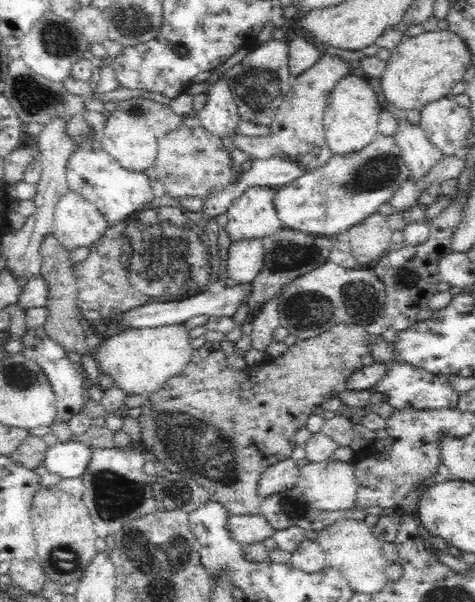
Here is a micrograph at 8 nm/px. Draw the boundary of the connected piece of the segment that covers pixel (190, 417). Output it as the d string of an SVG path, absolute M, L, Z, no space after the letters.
M358 323L334 325L334 327L330 328L330 331L320 333L316 337L296 341L281 356L276 358L270 357L259 366L246 366L241 370L232 370L228 366L224 352L220 348L220 342L205 342L204 345L192 352L190 361L182 370L182 373L170 377L158 391L149 394L149 405L144 405L141 408L141 416L138 418L141 426L140 443L145 445L147 452L154 454L158 462L165 465L167 471L185 474L190 478L194 478L194 481L210 494L210 501L222 504L228 512L236 515L260 514L262 499L258 496L258 483L262 472L266 471L266 468L269 468L271 465L290 458L290 454L297 445L296 438L294 438L295 433L306 425L308 416L312 415L312 409L320 406L328 399L338 397L340 392L346 390L348 377L364 367L362 356L370 354L370 339L372 337L364 330L364 326L365 324Z

